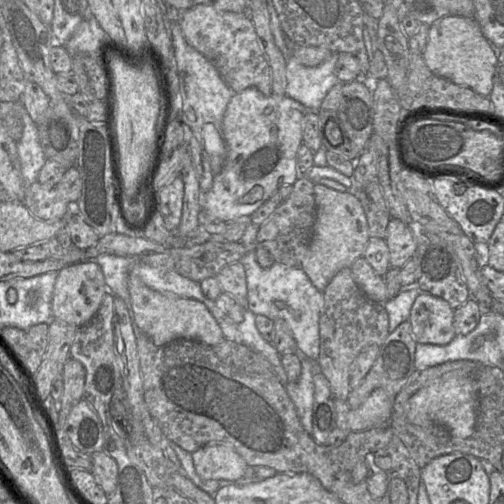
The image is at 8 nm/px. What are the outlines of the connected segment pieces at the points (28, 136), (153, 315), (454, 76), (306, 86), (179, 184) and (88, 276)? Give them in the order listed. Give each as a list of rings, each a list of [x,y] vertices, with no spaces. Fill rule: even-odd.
[[[25,108],[21,112],[22,135],[17,141],[17,152],[20,160],[21,174],[25,187],[36,182],[39,172],[47,158],[39,141],[37,124]]]
[[[130,274],[128,277],[128,292],[133,324],[156,346],[163,346],[179,339],[195,340],[213,345],[224,339],[219,323],[207,306],[199,300],[155,291],[147,287],[135,274]]]
[[[446,16],[431,24],[421,55],[436,76],[469,87],[484,97],[491,94],[499,66],[498,50],[483,35],[474,18]]]
[[[332,54],[316,67],[306,67],[292,56],[286,65],[286,95],[317,112],[327,93],[339,82],[335,74],[338,56]]]
[[[181,177],[175,178],[157,192],[157,211],[169,229],[177,229],[181,223],[184,197],[184,183]]]
[[[83,260],[64,266],[58,273],[51,297],[52,318],[81,327],[96,313],[108,291],[100,266],[94,260]]]

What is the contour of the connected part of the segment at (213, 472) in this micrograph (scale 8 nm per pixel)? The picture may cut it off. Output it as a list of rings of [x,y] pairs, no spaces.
[[[215,443],[215,444],[206,445],[202,448],[192,452],[192,458],[193,458],[193,464],[194,464],[194,467],[195,467],[197,474],[203,480],[219,480],[222,482],[237,482],[237,481],[241,480],[244,476],[246,476],[246,474],[249,473],[250,468],[253,468],[253,467],[249,467],[247,462],[242,458],[242,456],[240,456],[238,454],[238,452],[232,446],[230,446],[228,444],[224,444],[224,443]]]

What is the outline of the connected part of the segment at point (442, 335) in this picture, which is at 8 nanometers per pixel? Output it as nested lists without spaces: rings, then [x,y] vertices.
[[[421,293],[411,308],[408,321],[417,343],[444,346],[456,337],[453,318],[454,309],[447,301]]]

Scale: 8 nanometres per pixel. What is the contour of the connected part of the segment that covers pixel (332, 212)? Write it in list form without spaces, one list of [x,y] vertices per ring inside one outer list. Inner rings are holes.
[[[316,183],[314,185],[314,197],[316,219],[313,227],[313,237],[301,261],[300,268],[308,275],[313,285],[323,292],[340,270],[350,268],[356,259],[363,256],[370,236],[364,209],[355,195],[350,192],[336,191]]]

